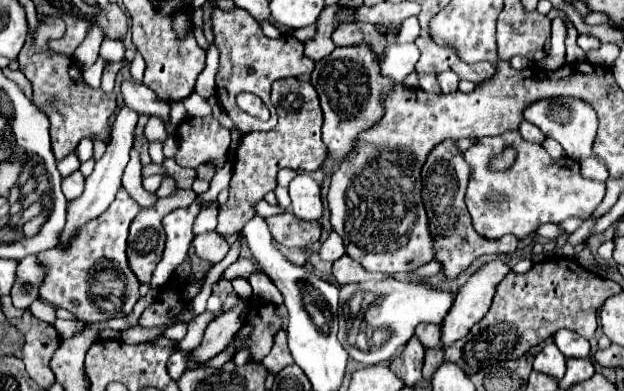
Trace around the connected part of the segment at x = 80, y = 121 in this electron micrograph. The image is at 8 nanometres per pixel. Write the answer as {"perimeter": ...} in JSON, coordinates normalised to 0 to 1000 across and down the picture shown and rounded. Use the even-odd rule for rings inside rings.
{"perimeter":[[[71,43],[61,54],[61,69],[51,90],[45,90],[42,115],[32,136],[32,182],[48,202],[51,212],[51,263],[77,294],[93,294],[87,309],[83,299],[83,325],[80,325],[80,350],[83,350],[83,386],[93,412],[99,412],[106,396],[119,391],[125,366],[131,355],[160,355],[167,366],[176,366],[176,299],[186,289],[186,238],[167,238],[163,228],[147,228],[144,217],[135,212],[131,182],[125,166],[115,156],[112,141],[90,136],[77,120],[80,100],[96,100],[103,90],[103,54],[96,43]]]}

